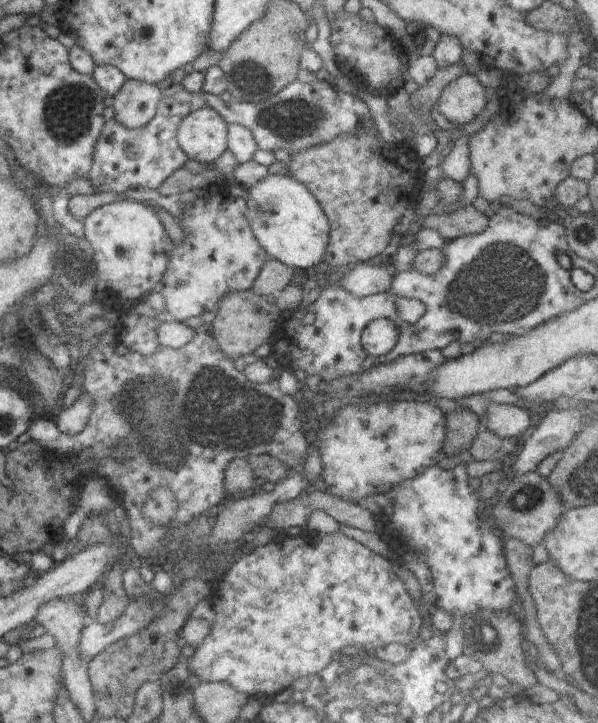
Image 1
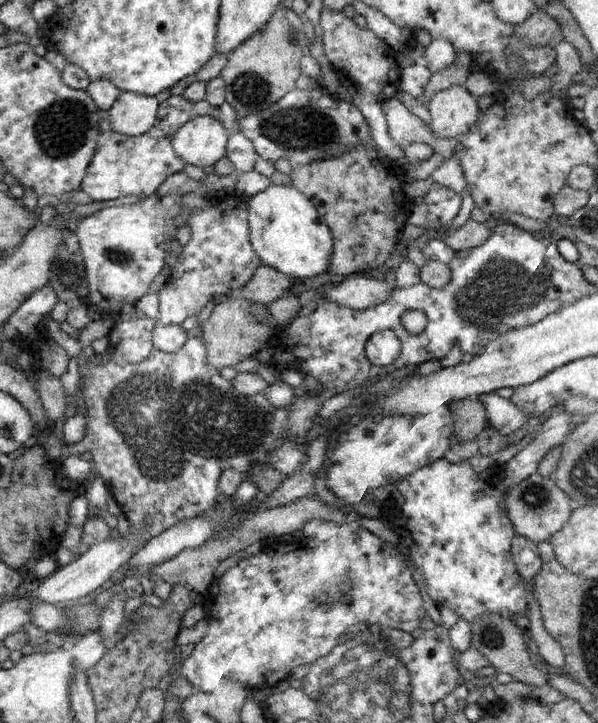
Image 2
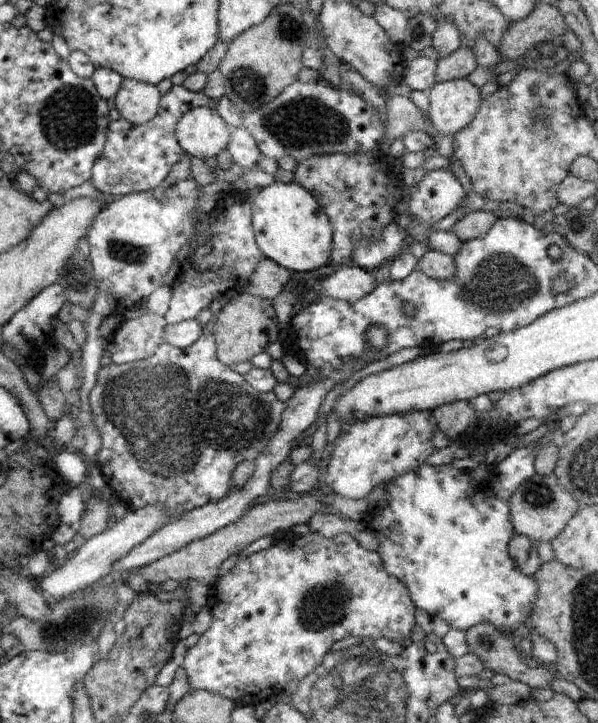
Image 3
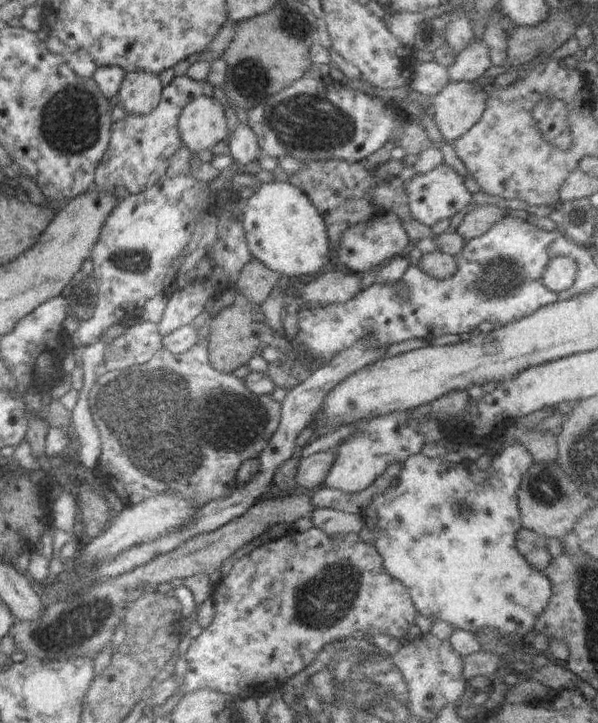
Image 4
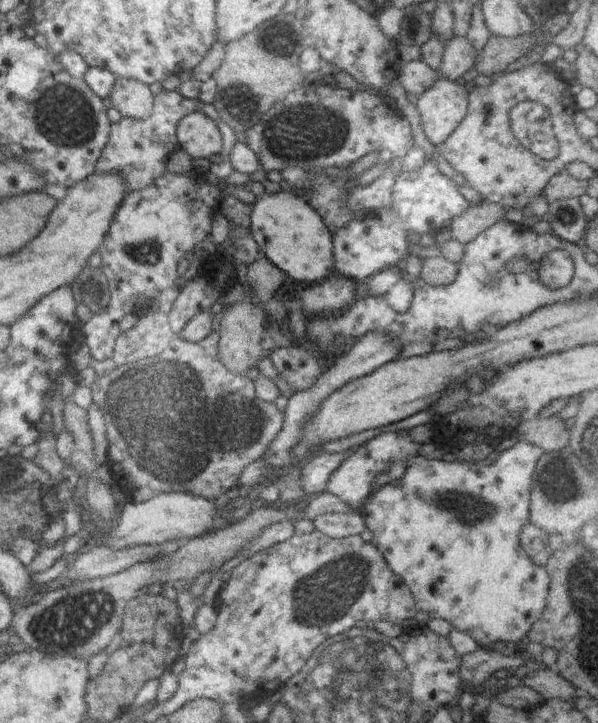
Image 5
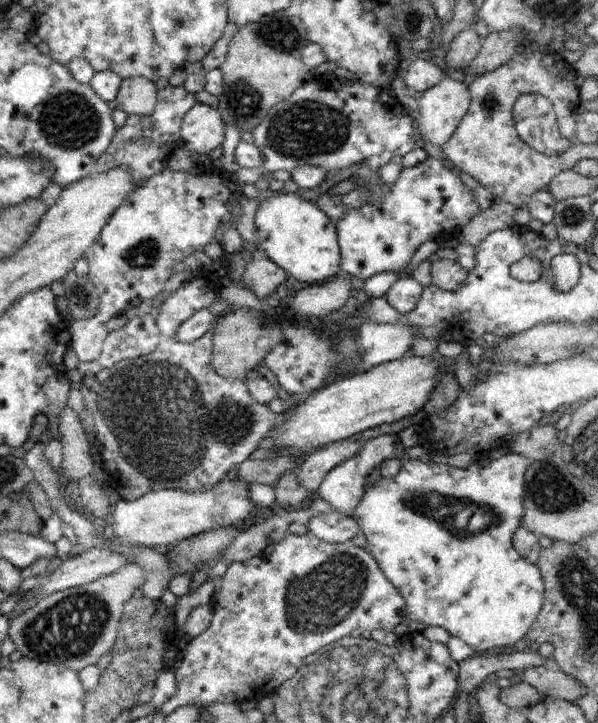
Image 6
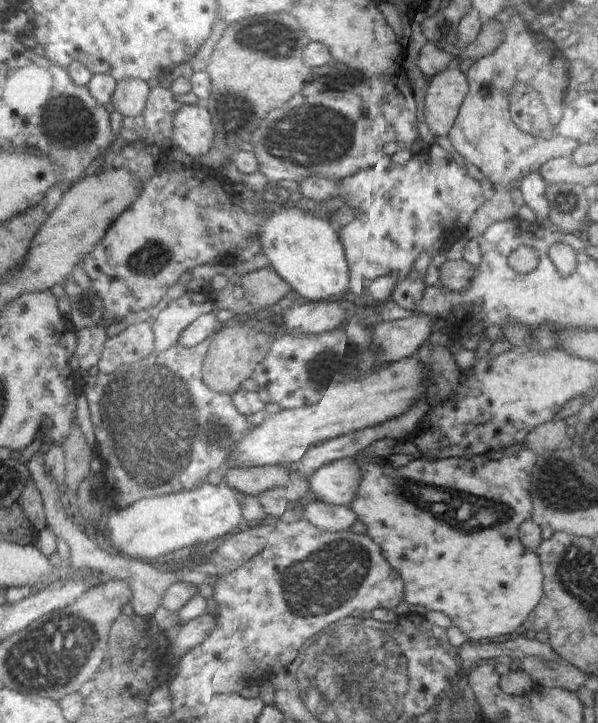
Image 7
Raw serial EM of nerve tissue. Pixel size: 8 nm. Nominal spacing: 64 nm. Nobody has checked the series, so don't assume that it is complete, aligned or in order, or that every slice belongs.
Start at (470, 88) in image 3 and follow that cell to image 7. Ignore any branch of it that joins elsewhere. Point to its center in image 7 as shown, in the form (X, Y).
(444, 96)

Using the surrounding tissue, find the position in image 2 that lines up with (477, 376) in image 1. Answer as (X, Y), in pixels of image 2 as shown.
(486, 372)

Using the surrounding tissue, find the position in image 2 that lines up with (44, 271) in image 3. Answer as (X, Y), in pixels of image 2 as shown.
(36, 274)

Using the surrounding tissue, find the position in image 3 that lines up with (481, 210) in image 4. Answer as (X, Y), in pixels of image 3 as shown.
(480, 213)

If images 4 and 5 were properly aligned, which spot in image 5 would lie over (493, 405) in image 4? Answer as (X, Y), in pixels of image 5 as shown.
(501, 402)

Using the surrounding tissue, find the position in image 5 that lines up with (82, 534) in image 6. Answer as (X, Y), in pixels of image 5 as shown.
(87, 532)

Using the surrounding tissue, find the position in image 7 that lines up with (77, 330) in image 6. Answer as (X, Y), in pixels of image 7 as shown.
(80, 333)

